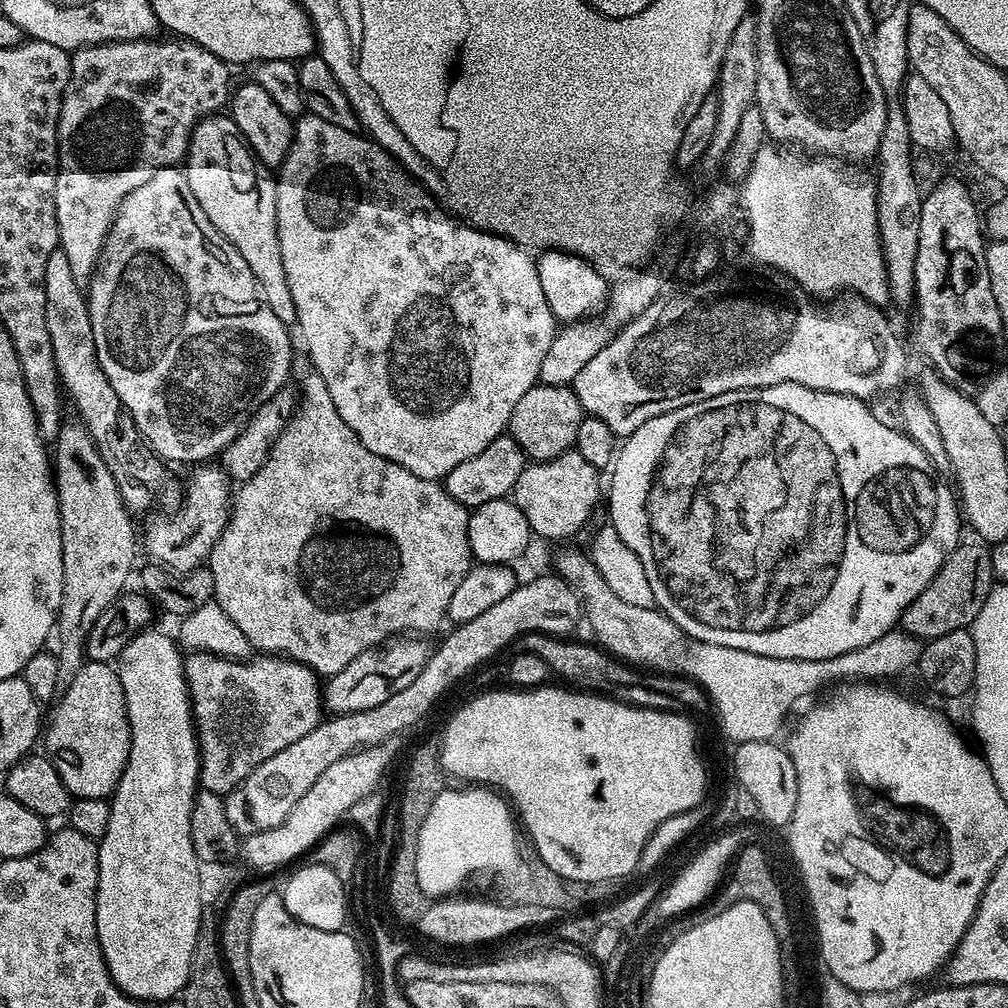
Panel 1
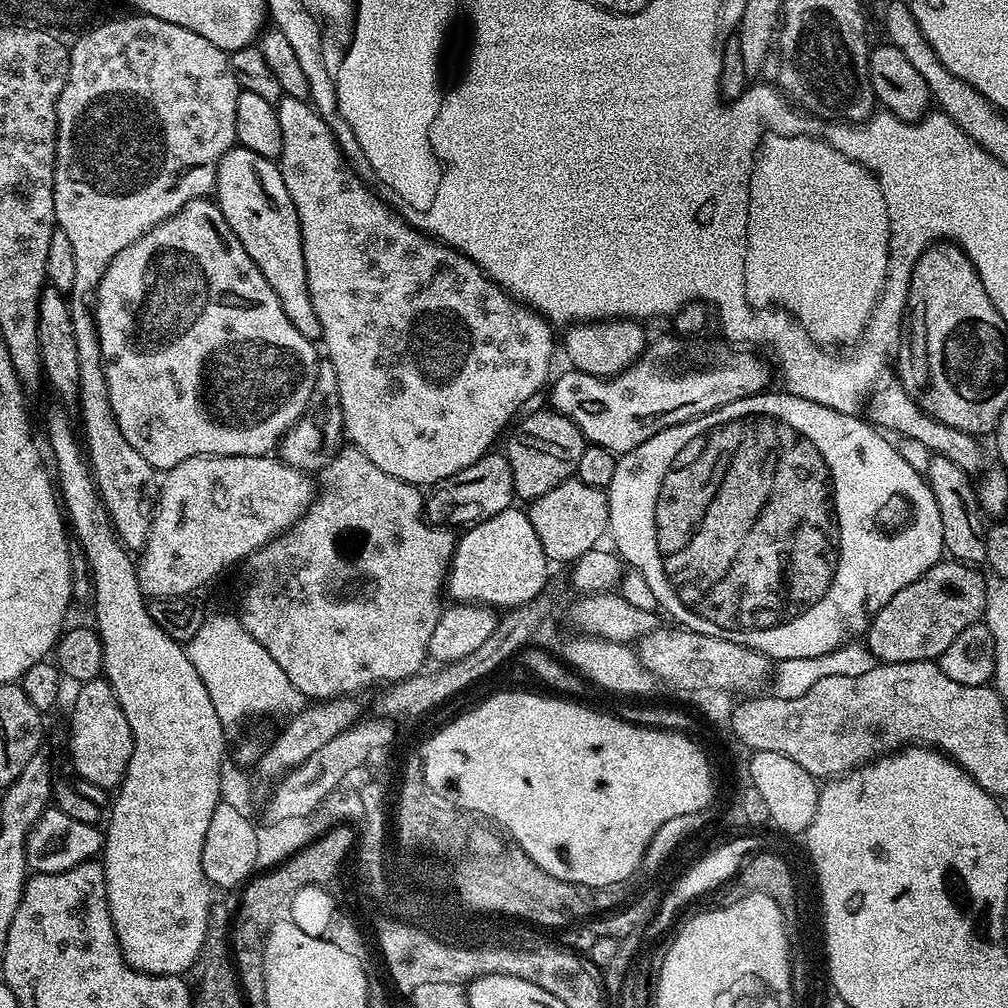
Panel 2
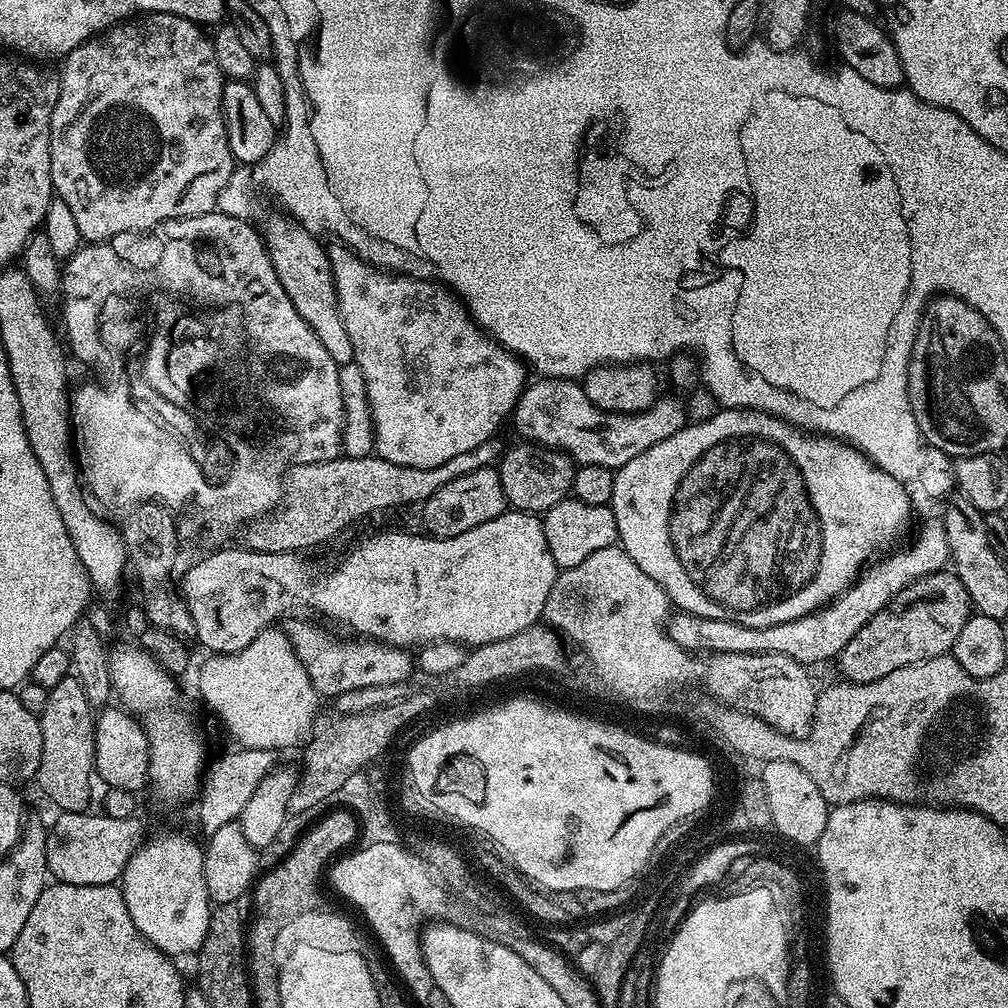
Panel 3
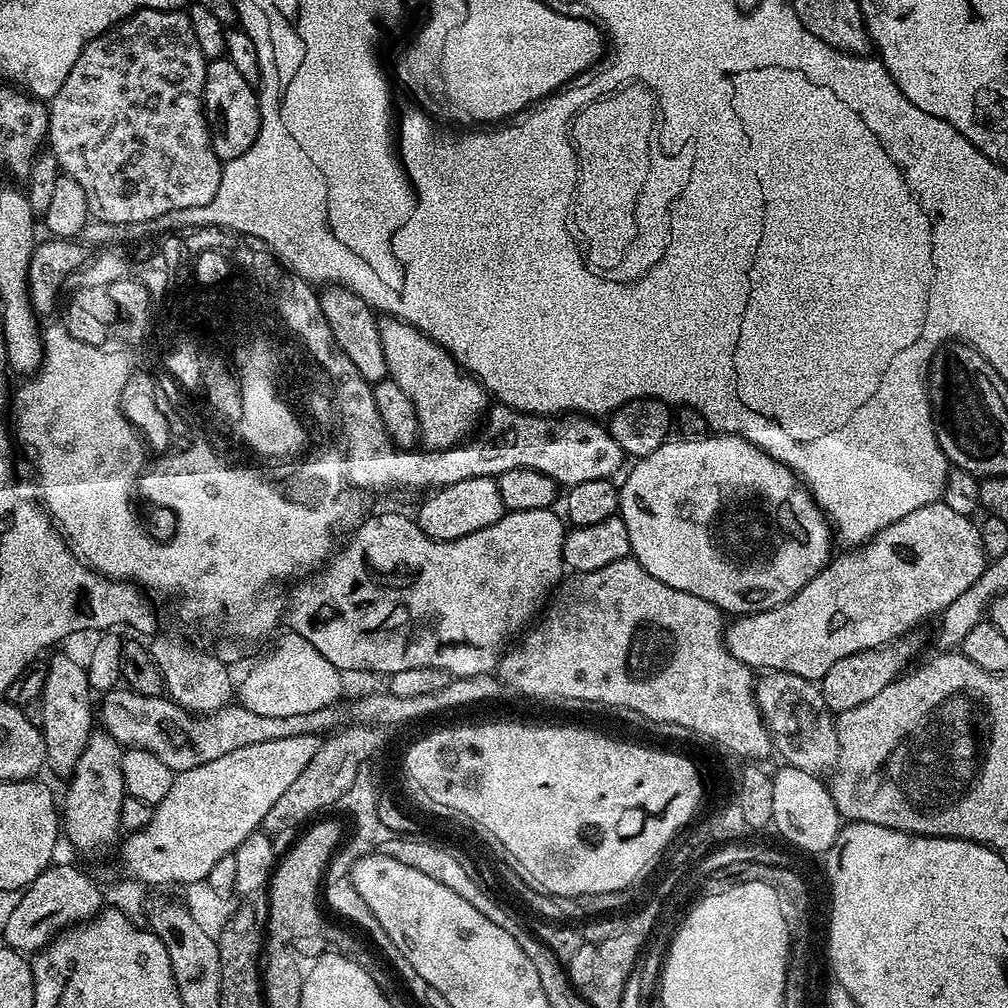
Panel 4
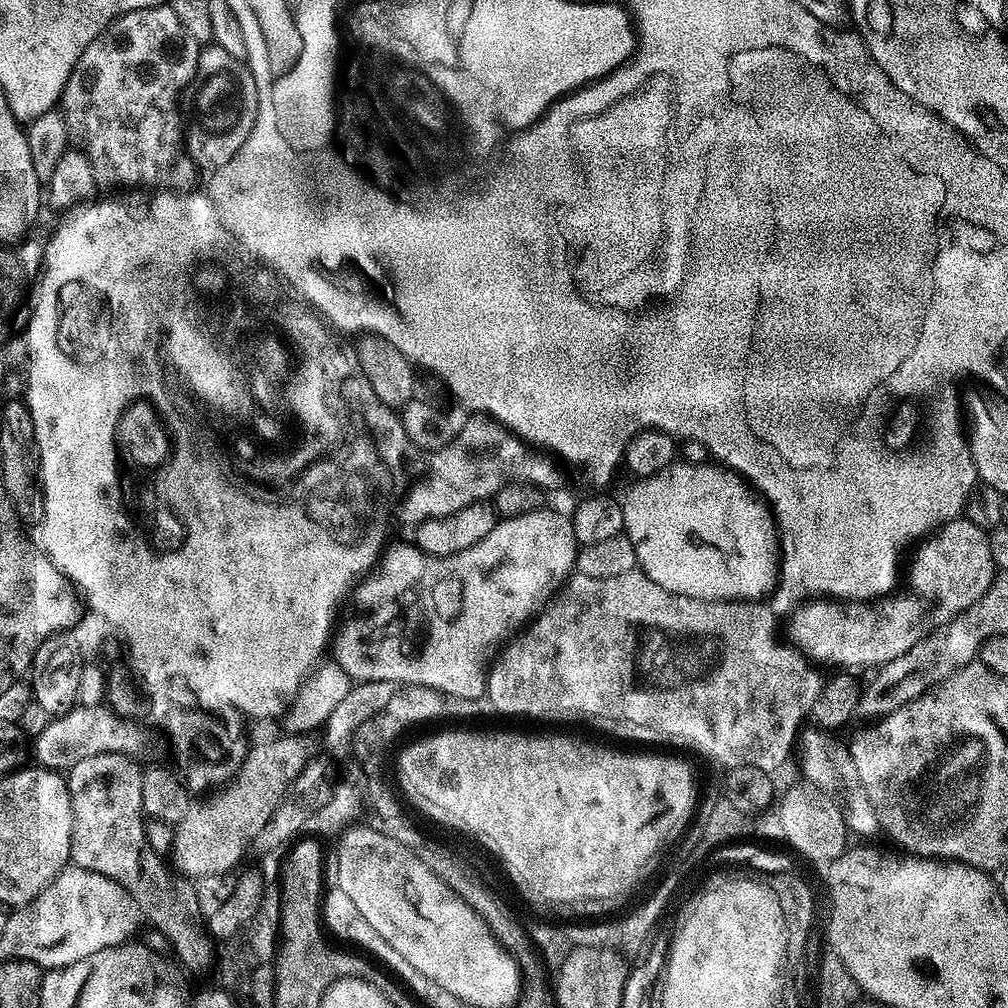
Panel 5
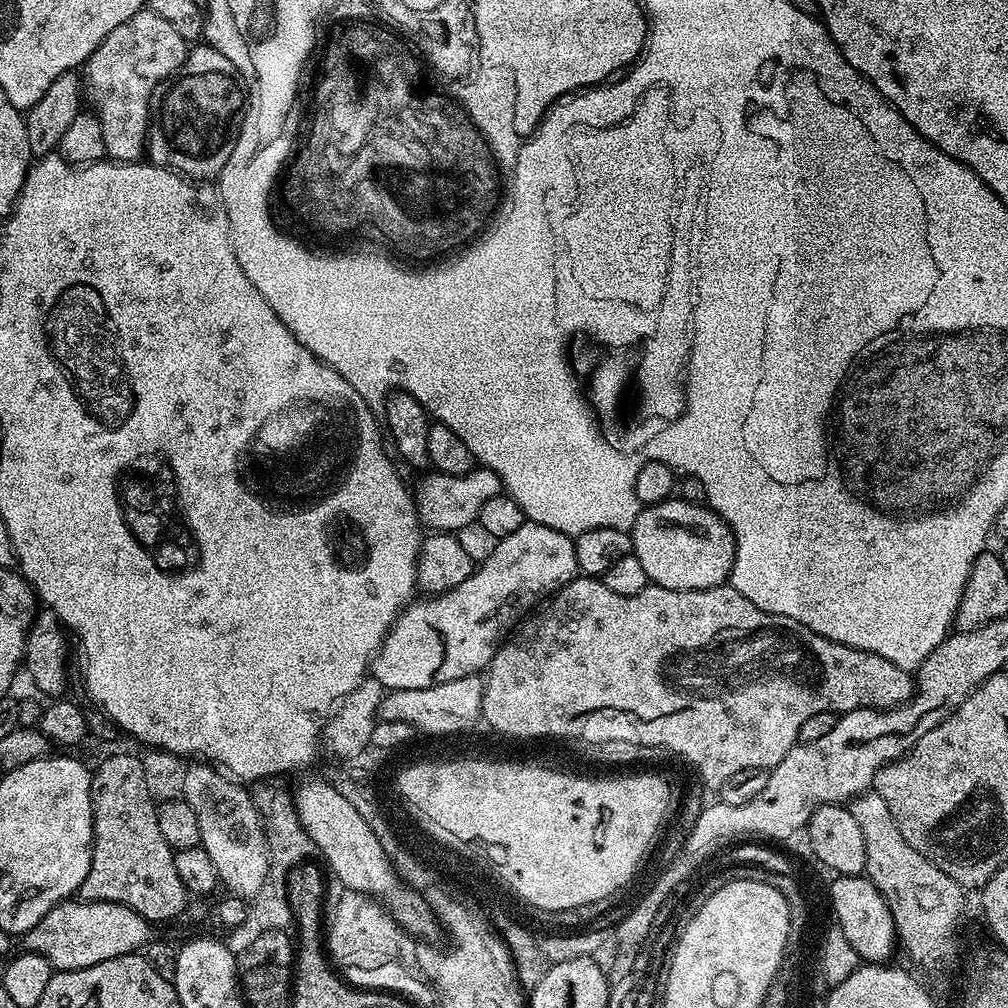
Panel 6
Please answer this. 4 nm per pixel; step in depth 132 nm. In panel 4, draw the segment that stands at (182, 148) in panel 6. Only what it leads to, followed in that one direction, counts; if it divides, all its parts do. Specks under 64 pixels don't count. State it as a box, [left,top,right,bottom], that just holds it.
[204,58,260,162]

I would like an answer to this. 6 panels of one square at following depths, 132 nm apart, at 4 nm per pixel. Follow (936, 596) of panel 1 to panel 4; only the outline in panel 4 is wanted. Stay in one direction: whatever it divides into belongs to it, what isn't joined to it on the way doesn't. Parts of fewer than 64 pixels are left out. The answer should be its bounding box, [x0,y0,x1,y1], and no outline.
[818,638,916,714]

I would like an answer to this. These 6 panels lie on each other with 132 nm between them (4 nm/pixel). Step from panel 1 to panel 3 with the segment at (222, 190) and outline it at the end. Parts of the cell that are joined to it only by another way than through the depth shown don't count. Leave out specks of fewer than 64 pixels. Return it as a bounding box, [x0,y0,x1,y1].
[262,218,356,364]

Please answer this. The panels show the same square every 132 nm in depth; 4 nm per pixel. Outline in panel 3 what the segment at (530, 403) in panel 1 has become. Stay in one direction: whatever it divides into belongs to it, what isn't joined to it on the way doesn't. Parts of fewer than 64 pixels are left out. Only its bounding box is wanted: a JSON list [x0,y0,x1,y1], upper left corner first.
[498,442,577,513]

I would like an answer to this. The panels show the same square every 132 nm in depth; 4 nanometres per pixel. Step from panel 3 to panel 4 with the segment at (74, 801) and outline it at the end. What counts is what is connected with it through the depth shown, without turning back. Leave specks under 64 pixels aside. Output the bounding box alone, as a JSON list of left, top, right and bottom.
[40,652,94,774]

